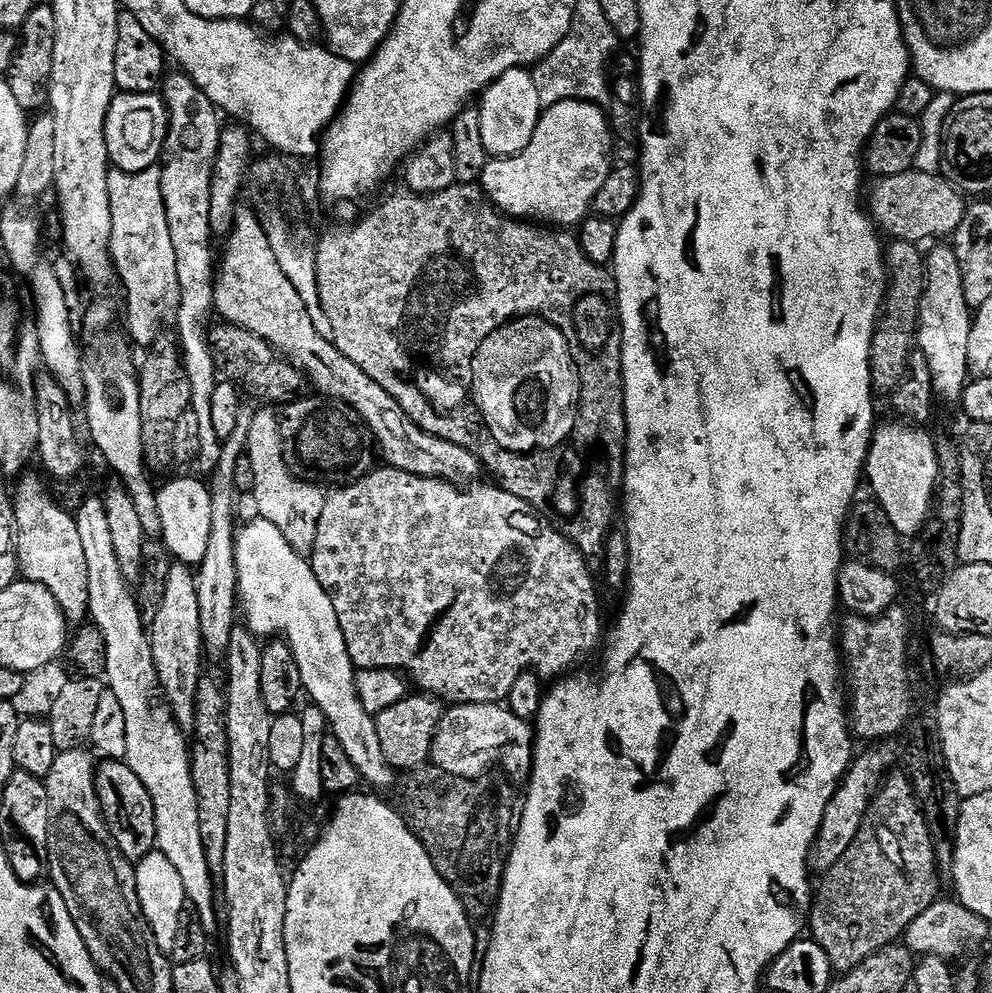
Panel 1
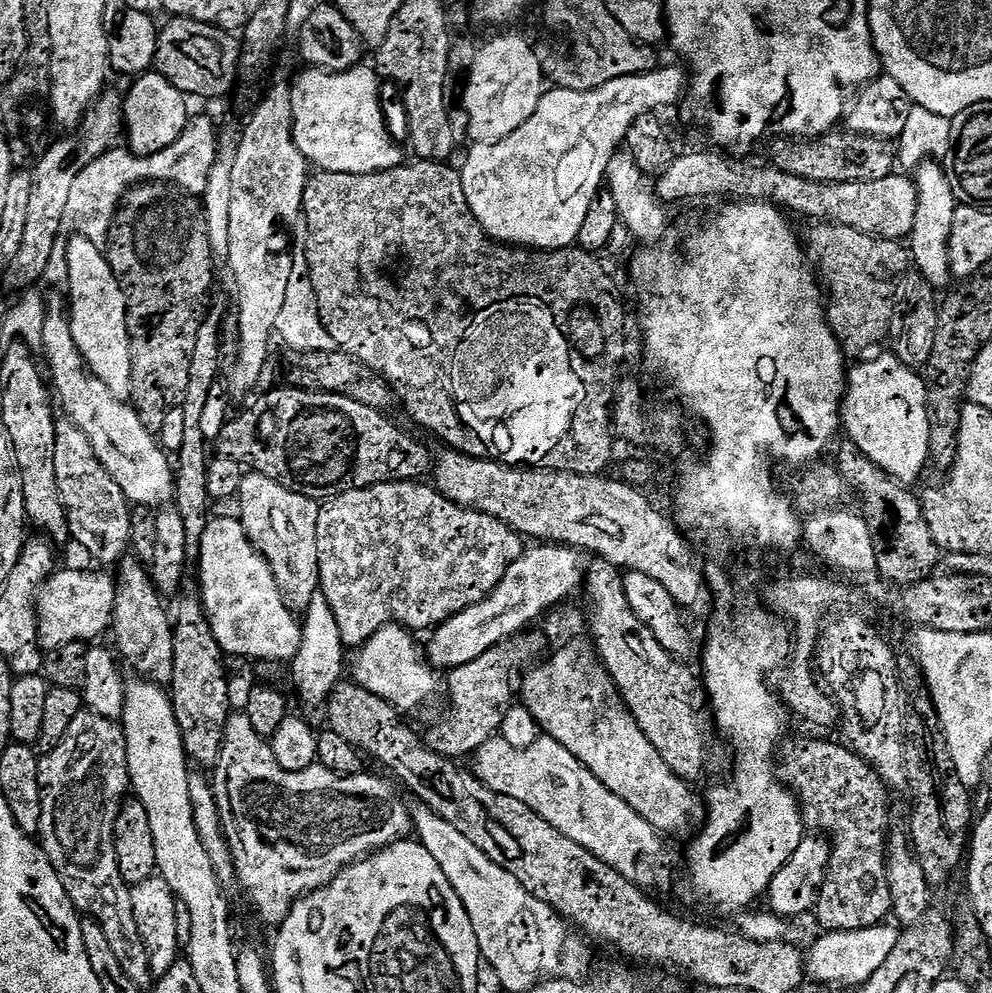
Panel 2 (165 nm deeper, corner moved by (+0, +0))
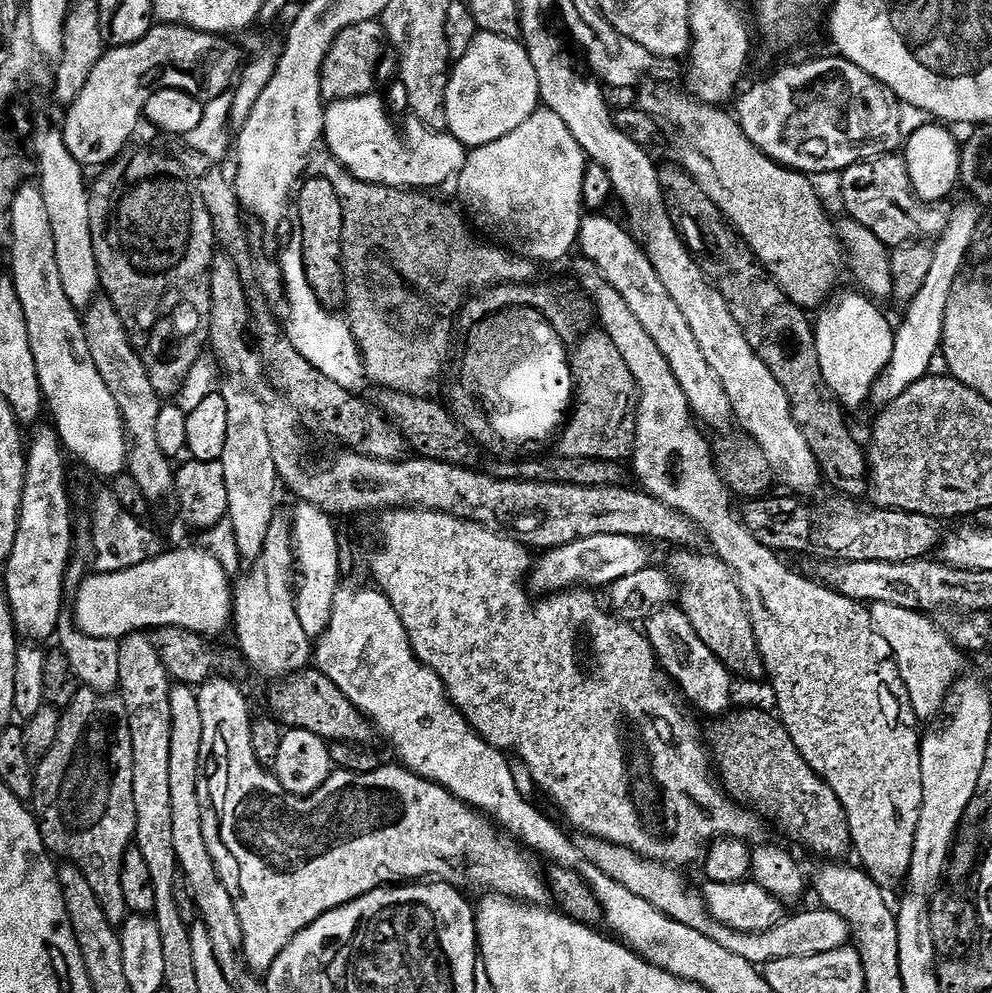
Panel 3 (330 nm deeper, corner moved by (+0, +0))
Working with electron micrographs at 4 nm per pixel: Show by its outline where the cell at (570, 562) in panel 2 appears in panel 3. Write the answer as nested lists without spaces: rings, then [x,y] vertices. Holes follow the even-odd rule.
[[[600,534],[563,544],[562,547],[547,549],[541,555],[543,557],[537,559],[530,574],[531,587],[540,591],[540,594],[554,594],[581,584],[592,588],[610,586],[618,578],[649,567],[650,552],[646,545],[648,544],[637,536]]]

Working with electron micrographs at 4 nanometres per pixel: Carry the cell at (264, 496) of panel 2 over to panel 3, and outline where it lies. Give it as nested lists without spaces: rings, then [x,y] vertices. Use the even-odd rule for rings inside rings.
[[[277,514],[272,517],[272,525],[266,534],[266,542],[262,554],[251,565],[252,573],[241,584],[234,588],[234,628],[240,639],[240,648],[244,656],[266,676],[283,678],[291,673],[309,667],[314,656],[313,641],[302,630],[302,622],[298,622],[296,609],[296,589],[294,587],[294,557],[292,540],[292,520],[286,515]]]

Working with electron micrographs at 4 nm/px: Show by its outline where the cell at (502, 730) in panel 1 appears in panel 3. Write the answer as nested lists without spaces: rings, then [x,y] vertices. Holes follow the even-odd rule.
[[[591,834],[581,835],[578,840],[578,845],[587,856],[588,860],[596,863],[610,878],[621,883],[622,886],[628,887],[639,898],[644,898],[646,902],[656,907],[664,915],[670,919],[684,923],[686,926],[693,927],[694,930],[700,931],[706,937],[718,942],[720,946],[724,946],[726,950],[733,951],[734,954],[742,958],[746,958],[748,962],[757,966],[767,966],[771,960],[778,958],[786,958],[790,956],[813,956],[814,954],[822,954],[830,950],[843,948],[849,943],[848,928],[850,932],[850,924],[845,917],[841,916],[838,912],[832,912],[829,908],[823,906],[815,906],[809,912],[796,912],[793,914],[785,915],[783,920],[774,925],[770,930],[765,932],[739,932],[734,928],[729,928],[723,921],[716,919],[711,912],[708,911],[708,904],[704,901],[701,889],[688,888],[688,880],[683,876],[679,867],[671,864],[663,864],[661,860],[649,860],[640,855],[632,848],[625,848],[622,844],[614,844],[611,840],[602,840]]]

